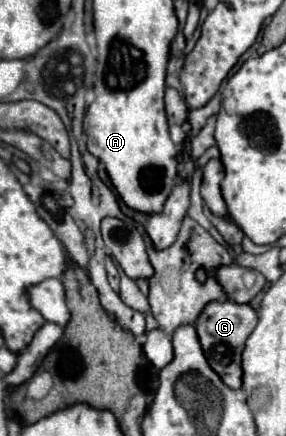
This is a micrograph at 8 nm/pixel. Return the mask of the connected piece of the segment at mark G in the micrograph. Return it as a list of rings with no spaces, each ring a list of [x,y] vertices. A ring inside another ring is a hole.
[[[232,300],[210,302],[202,310],[200,318],[196,320],[196,332],[198,332],[200,344],[202,344],[202,350],[206,354],[206,360],[210,364],[210,368],[232,390],[242,388],[242,350],[244,350],[246,338],[256,328],[256,322],[258,322],[256,310],[252,310],[248,304],[236,304]]]

